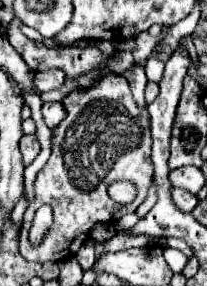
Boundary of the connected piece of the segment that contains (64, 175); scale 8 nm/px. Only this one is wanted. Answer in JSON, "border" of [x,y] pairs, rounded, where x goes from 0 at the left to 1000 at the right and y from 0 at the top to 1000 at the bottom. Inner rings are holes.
{"border":[[[502,259],[473,287],[454,287],[454,301],[435,308],[386,308],[367,322],[338,322],[309,350],[300,350],[329,406],[290,427],[290,441],[271,441],[251,455],[251,545],[232,559],[232,573],[184,601],[164,664],[164,706],[135,720],[126,748],[116,748],[116,776],[106,776],[106,804],[97,804],[97,888],[145,909],[145,916],[300,916],[348,902],[377,867],[425,839],[425,818],[444,804],[454,783],[531,783],[541,769],[560,776],[570,762],[589,762],[618,741],[647,741],[705,692],[715,657],[734,643],[734,559],[725,559],[725,399],[705,378],[676,378],[628,322],[618,280],[580,259]],[[551,629],[638,629],[667,650],[667,685],[638,713],[589,720],[589,741],[570,741],[570,713],[551,713],[522,678],[512,657],[531,636]],[[203,713],[242,713],[261,734],[261,776],[251,776],[251,825],[242,825],[242,853],[193,853],[193,860],[155,860],[135,846],[135,804],[155,790],[155,762],[164,741],[203,720]]]}

